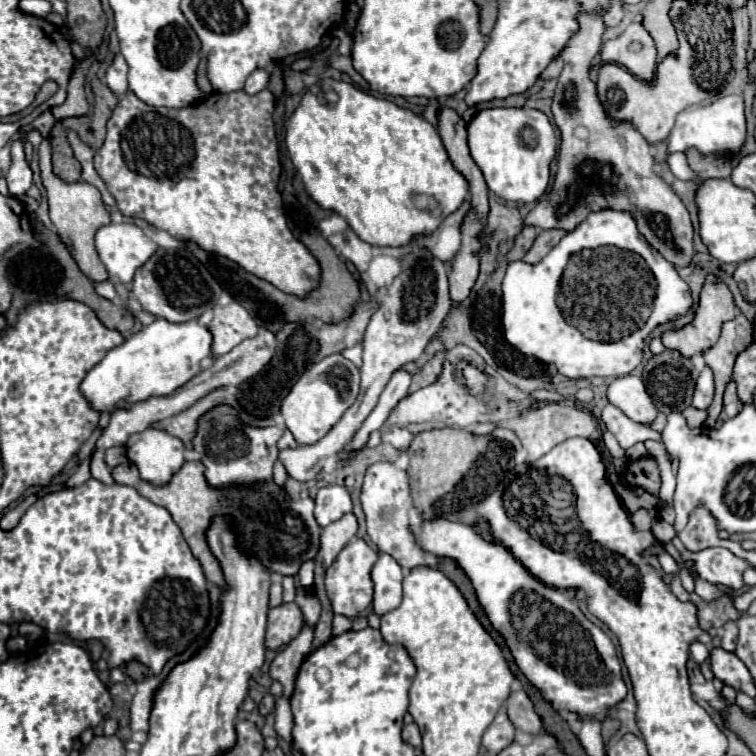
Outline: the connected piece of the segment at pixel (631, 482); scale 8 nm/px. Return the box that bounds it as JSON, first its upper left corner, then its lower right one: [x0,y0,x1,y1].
[622,457,660,497]

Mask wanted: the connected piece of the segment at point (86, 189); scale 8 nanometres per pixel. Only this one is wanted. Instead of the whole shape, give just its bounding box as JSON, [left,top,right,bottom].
[38,139,110,283]

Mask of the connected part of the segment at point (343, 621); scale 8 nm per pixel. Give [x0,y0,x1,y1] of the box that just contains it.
[332,615,352,635]

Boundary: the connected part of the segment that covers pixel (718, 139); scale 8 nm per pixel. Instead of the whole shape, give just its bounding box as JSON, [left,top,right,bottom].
[668,95,746,157]

